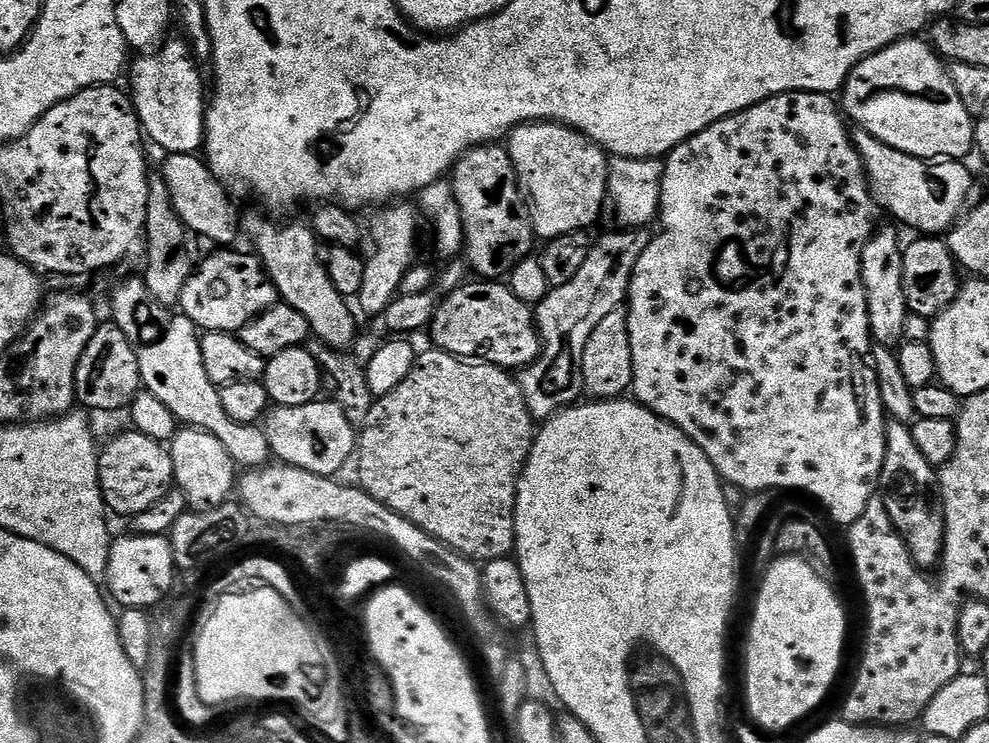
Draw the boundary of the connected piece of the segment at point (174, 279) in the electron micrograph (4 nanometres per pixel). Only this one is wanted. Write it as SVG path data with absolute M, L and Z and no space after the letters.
M160 174L148 177L148 205L146 206L146 226L144 227L146 244L148 240L148 265L144 268L142 279L156 299L157 304L176 306L180 303L182 286L192 277L194 259L188 249L190 232L185 227L171 204L170 192Z

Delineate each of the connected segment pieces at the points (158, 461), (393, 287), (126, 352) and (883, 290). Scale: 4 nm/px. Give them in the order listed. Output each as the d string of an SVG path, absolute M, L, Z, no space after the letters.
M127 430L116 436L108 445L103 445L99 453L100 489L104 507L109 513L117 512L120 516L131 518L150 510L154 502L162 499L173 487L172 454L165 445L146 438L146 434Z
M392 202L387 206L380 206L375 209L372 221L367 221L366 228L370 233L370 240L376 243L376 253L372 257L367 257L365 277L362 279L362 286L358 295L360 302L359 311L365 312L368 316L383 317L392 301L396 299L400 283L408 269L413 267L414 259L412 255L416 252L416 220L418 212L412 208L408 202Z
M101 323L97 327L94 338L90 338L90 342L78 362L78 370L76 371L76 399L81 405L84 403L86 407L93 408L96 412L116 412L119 408L127 409L137 392L142 388L136 351L117 324L107 323Z
M881 227L866 242L862 250L860 265L862 266L862 282L866 290L870 330L876 344L895 349L904 340L904 326L910 315L906 306L906 294L902 286L902 262L904 254L902 243L892 228Z

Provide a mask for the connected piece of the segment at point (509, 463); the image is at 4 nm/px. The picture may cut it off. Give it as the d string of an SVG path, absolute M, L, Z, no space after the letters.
M421 351L417 355L416 368L406 378L406 382L402 382L402 386L398 386L390 394L376 400L369 412L368 421L359 429L359 487L369 492L378 502L382 502L382 506L386 506L397 512L402 518L414 522L414 526L418 526L447 548L459 552L461 556L473 562L487 562L503 556L511 557L516 546L516 485L520 482L520 475L524 472L528 455L532 449L532 441L535 440L537 434L532 415L526 406L526 398L522 394L522 386L519 379L507 368L499 368L483 362L461 360L459 356L452 356L448 352L431 351Z

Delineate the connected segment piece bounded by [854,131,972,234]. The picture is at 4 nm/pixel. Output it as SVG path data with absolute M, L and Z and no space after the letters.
M857 131L854 143L864 161L872 195L882 202L883 207L884 204L888 207L894 219L901 220L906 227L917 228L920 234L944 234L961 219L962 213L969 207L972 176L968 173L967 163L954 160L929 163L878 142L878 138L868 132Z

